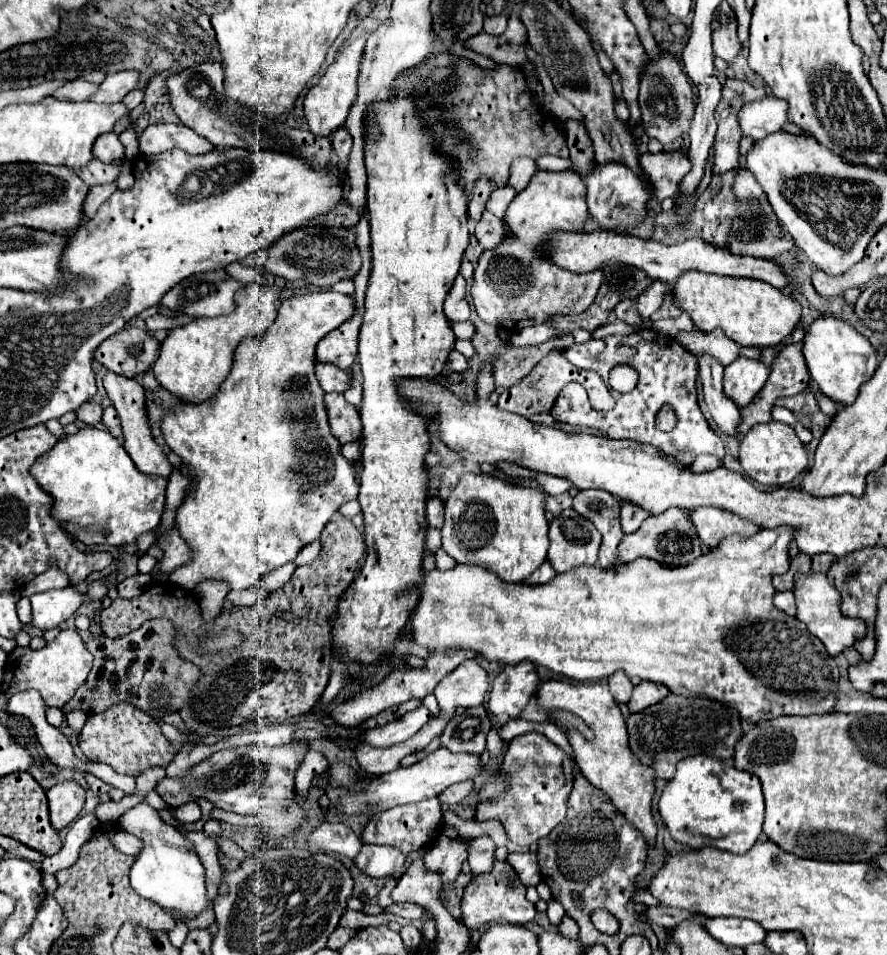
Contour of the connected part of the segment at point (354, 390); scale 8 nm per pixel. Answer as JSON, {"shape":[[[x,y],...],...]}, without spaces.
{"shape":[[[357,367],[353,369],[353,385],[347,389],[347,393],[343,393],[345,395],[345,399],[349,401],[349,403],[353,403],[355,407],[359,407],[359,403],[361,403],[361,379],[359,379],[359,375],[357,375]]]}

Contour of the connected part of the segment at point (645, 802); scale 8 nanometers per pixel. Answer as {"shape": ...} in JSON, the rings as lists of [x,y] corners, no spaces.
{"shape":[[[543,681],[537,691],[537,705],[545,713],[553,711],[569,711],[585,721],[585,725],[593,731],[593,741],[587,741],[577,731],[567,731],[567,739],[573,747],[575,763],[583,777],[587,777],[595,787],[605,791],[609,799],[621,807],[621,811],[629,817],[629,821],[643,831],[643,839],[653,845],[657,827],[651,815],[651,799],[655,793],[655,777],[653,771],[643,767],[635,755],[631,755],[631,749],[627,747],[627,727],[625,719],[619,711],[619,705],[615,703],[613,695],[609,693],[607,683],[565,683],[565,681]]]}

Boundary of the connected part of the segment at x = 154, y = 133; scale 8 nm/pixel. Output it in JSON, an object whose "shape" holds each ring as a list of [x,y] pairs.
{"shape":[[[149,125],[143,135],[139,137],[139,149],[143,155],[157,155],[169,149],[183,149],[191,155],[203,155],[213,149],[213,145],[199,137],[195,131],[191,131],[185,125]]]}

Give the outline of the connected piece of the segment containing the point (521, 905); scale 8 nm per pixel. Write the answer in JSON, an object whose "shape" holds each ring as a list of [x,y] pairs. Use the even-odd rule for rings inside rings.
{"shape":[[[495,861],[493,871],[485,875],[475,875],[473,881],[465,887],[461,899],[461,919],[467,929],[481,929],[485,923],[511,923],[525,925],[535,917],[535,905],[525,897],[525,885],[519,881],[515,869],[507,861]]]}

